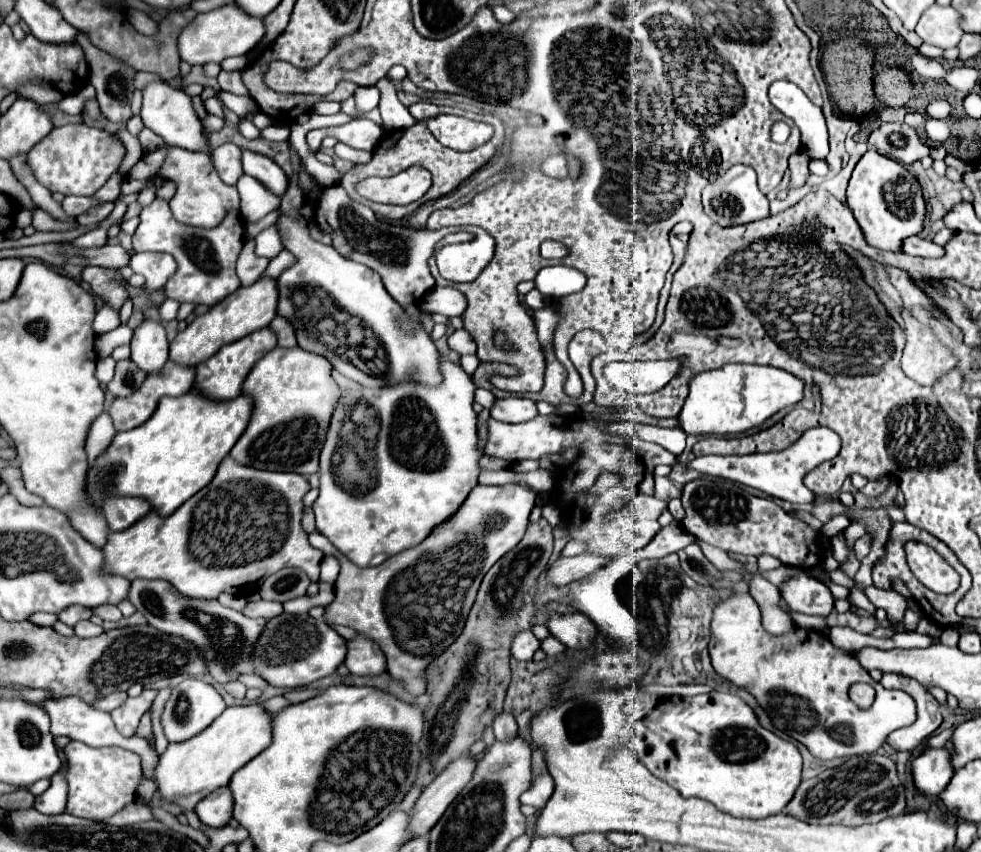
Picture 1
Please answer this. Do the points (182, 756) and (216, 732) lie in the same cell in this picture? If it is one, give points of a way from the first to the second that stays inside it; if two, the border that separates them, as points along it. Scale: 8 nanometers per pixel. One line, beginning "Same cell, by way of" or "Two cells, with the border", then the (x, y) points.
Same cell, by way of (199, 748)

